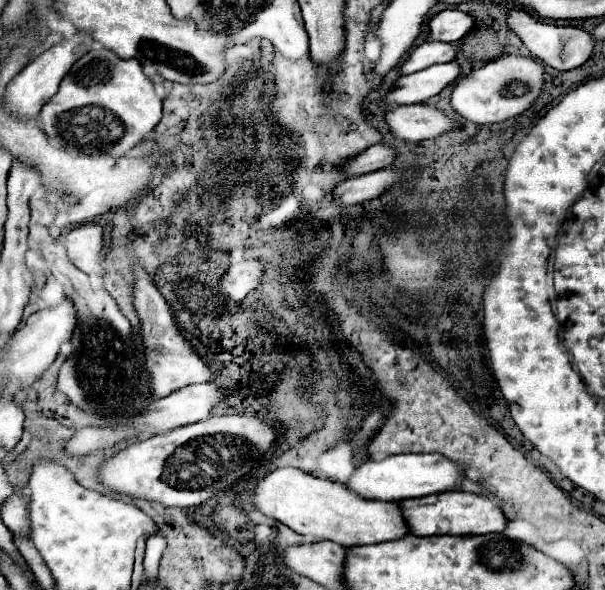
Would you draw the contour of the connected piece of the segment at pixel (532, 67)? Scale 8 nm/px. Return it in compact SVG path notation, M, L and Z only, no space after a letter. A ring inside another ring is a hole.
M503 55L495 61L489 61L481 69L475 69L469 75L459 77L451 93L451 105L459 115L479 125L513 119L523 111L527 111L539 97L545 83L543 73L545 73L543 63L533 57Z

